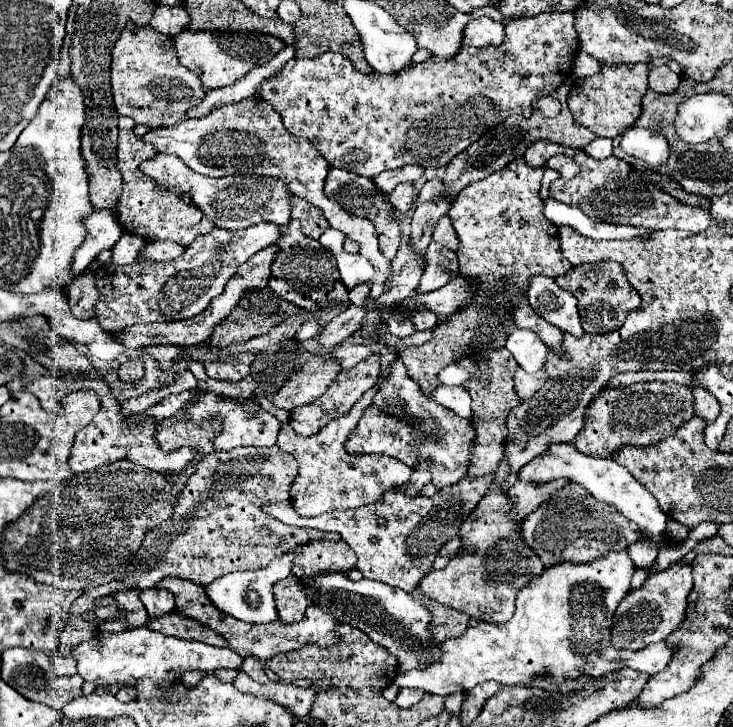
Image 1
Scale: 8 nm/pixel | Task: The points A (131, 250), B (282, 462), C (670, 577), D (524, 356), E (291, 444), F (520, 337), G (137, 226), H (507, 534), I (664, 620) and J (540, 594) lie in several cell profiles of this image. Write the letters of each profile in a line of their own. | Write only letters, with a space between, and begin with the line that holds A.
A
B
C I
D F
E
G
H
J

